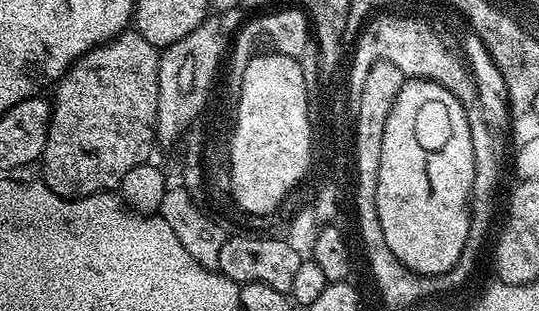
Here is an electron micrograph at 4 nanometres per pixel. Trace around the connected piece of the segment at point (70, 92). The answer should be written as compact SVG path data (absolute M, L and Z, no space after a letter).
M128 29L116 35L114 39L108 43L101 43L91 51L86 51L83 56L74 63L73 66L54 84L55 99L51 103L51 124L49 125L49 133L45 141L45 149L41 166L43 166L43 175L41 181L50 191L57 193L63 199L80 199L86 195L101 195L111 193L119 186L119 182L125 177L125 173L129 173L129 169L133 169L137 165L148 162L152 158L151 150L157 147L155 137L155 119L157 117L157 109L159 108L159 56L160 48L149 45L149 41L145 41L145 37L141 37L141 33L134 29Z

